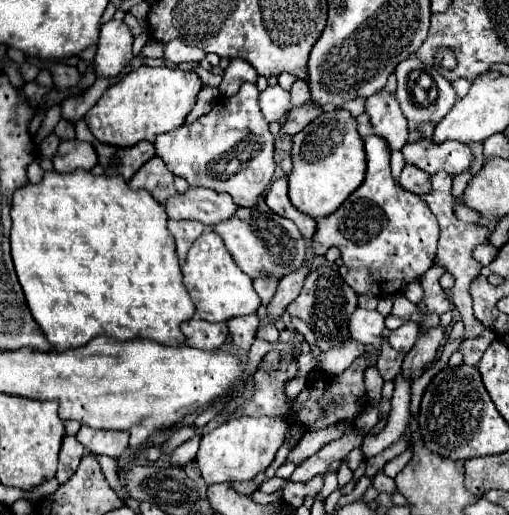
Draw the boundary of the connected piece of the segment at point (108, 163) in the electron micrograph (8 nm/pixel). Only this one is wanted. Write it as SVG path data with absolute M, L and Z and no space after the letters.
M83 119L75 125L75 131L77 131L77 139L89 141L91 145L95 145L97 155L99 155L99 163L103 165L105 175L119 175L121 173L125 177L125 181L129 181L139 171L141 165L145 165L149 159L155 157L153 143L145 143L145 141L141 141L129 149L113 149L111 145L101 145L95 137L91 137Z

